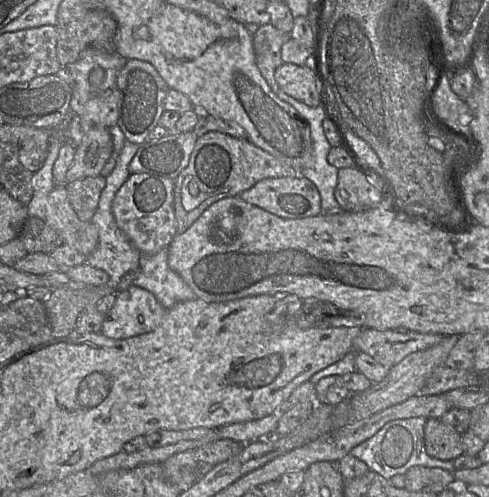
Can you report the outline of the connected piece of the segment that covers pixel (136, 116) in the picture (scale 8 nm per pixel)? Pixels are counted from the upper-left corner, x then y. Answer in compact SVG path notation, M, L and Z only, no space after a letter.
M129 59L117 76L117 88L120 91L118 125L128 141L142 145L165 111L163 102L169 86L151 63Z

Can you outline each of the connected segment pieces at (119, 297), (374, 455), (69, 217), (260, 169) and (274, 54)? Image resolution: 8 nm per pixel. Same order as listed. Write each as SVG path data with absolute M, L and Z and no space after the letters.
M130 286L116 293L116 300L104 315L100 333L111 339L126 339L156 329L167 309L148 290Z
M423 417L390 421L371 438L351 449L350 454L387 480L395 475L405 474L413 466L437 467L454 472L453 461L440 460L427 454L424 445L425 422Z
M55 185L48 195L45 222L60 236L61 242L85 257L98 245L98 229L91 221L82 221L68 199L65 185Z
M208 132L200 136L190 155L187 167L174 180L174 214L176 233L185 232L198 217L215 202L238 197L265 178L293 178L296 170L252 144L222 132Z
M270 23L261 25L253 33L253 49L257 67L276 95L278 84L275 81L274 74L276 69L283 64L281 48L288 39L290 39L289 35L279 31Z

